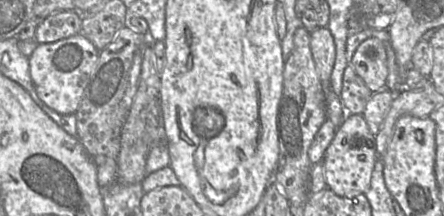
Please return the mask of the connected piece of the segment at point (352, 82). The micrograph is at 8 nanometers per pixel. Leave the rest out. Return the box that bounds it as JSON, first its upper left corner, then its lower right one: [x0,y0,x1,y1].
[340,64,374,115]

